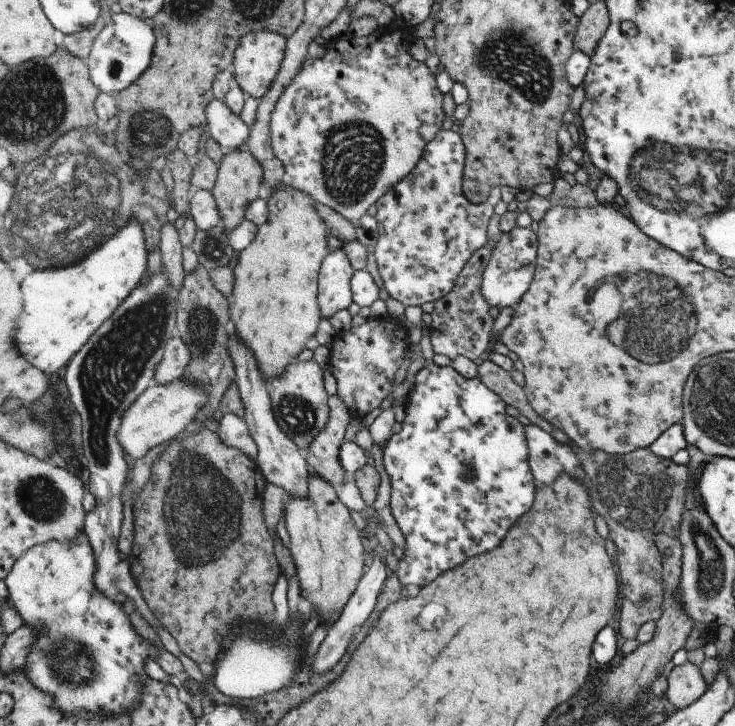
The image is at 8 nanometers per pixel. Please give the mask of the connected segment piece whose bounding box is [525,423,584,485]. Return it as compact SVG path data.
M530 423L525 426L528 449L529 449L529 462L532 467L534 477L538 484L552 484L552 482L560 477L563 473L569 473L580 481L584 478L580 461L577 460L576 448L570 445L560 444L560 442L552 435L552 433L543 430L540 426Z

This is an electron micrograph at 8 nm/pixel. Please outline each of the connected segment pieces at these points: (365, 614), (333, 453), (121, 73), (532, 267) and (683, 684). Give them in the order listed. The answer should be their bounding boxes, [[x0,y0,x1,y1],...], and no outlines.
[[313,556,387,674],[308,395,353,485],[87,11,156,95],[482,227,538,311],[663,661,707,709]]

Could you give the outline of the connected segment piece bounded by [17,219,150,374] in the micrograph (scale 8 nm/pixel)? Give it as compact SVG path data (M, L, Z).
M131 219L100 247L81 258L81 262L27 274L24 280L25 314L19 320L21 328L17 334L20 353L47 374L55 374L67 366L142 283L149 252L142 222Z

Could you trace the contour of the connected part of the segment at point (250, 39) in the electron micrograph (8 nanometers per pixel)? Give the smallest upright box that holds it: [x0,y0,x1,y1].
[231,31,288,99]

